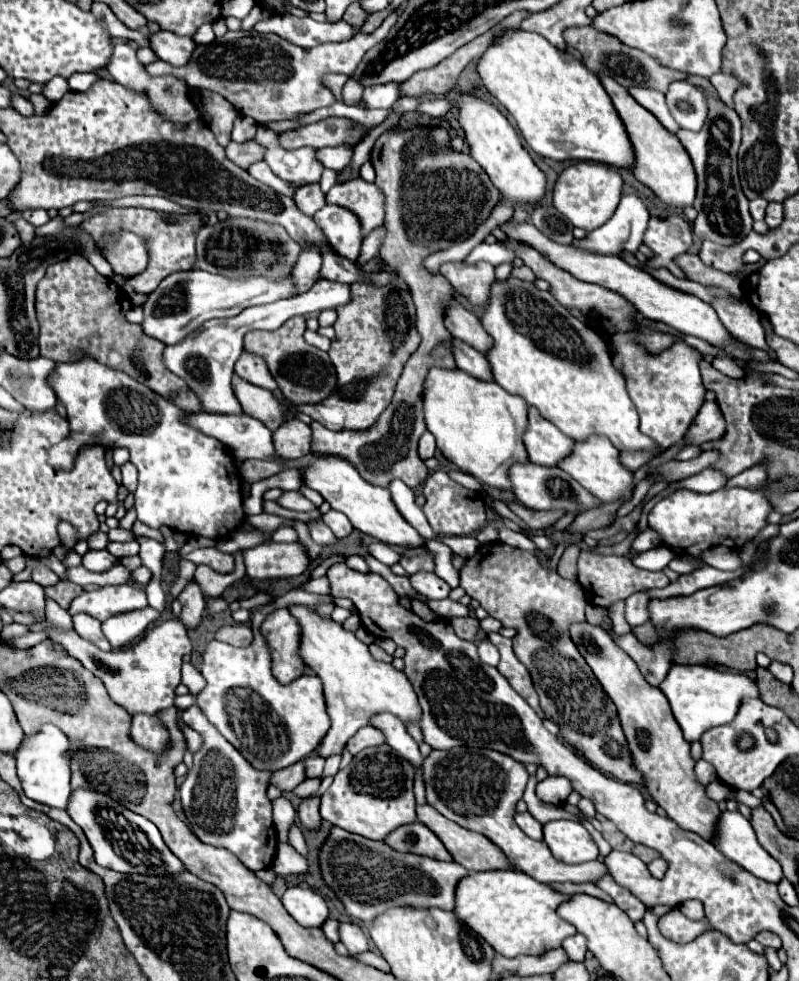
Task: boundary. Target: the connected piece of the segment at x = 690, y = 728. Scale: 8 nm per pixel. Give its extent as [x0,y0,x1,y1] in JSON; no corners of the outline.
[659,663,759,741]

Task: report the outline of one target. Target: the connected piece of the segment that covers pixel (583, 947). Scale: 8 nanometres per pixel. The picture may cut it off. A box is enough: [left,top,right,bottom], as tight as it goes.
[563,933,587,961]

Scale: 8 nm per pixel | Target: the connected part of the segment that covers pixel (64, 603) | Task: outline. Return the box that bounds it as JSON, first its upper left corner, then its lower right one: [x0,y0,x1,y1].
[45,581,83,609]

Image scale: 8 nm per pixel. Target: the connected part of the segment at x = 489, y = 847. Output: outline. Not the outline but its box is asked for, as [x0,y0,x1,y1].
[417,805,511,871]

